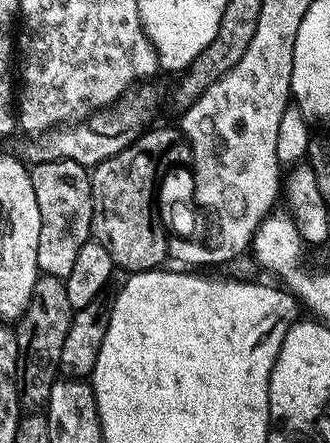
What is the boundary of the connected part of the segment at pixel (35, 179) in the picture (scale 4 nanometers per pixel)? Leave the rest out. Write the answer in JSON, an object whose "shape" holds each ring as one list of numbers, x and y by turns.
{"shape":[[52,160,33,165,30,170,30,179,41,218,40,240,37,241,39,271,43,274,64,278,72,272,72,264,75,263,77,253,92,236,94,201,91,196,89,171,74,161]]}

